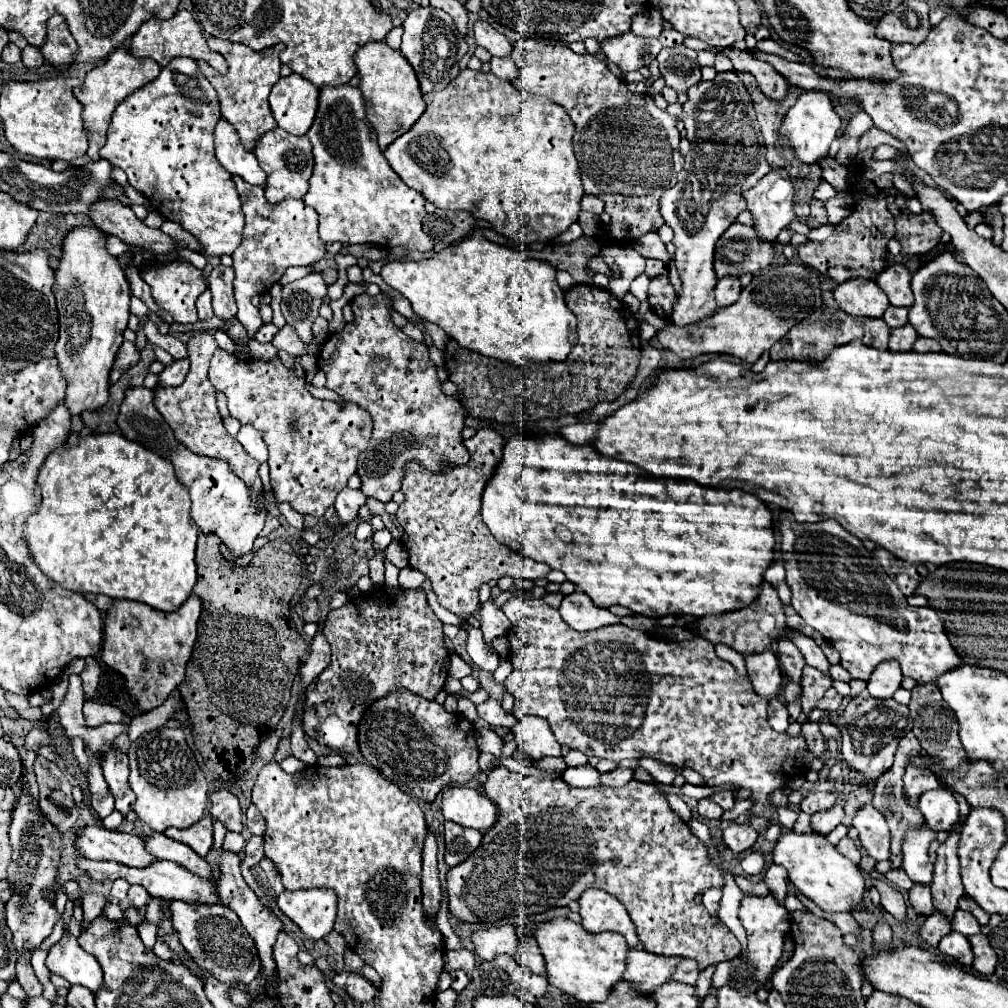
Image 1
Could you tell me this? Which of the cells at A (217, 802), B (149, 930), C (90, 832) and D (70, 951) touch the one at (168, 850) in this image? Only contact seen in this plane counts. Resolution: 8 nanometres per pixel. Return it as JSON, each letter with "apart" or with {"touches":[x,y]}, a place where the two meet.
{"A":"apart","B":"apart","C":{"touches":[148,851]},"D":"apart"}

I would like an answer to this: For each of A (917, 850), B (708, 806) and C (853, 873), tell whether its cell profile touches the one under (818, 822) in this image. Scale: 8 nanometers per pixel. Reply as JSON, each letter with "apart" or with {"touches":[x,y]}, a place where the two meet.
{"A":"apart","B":"apart","C":{"touches":[819,833]}}

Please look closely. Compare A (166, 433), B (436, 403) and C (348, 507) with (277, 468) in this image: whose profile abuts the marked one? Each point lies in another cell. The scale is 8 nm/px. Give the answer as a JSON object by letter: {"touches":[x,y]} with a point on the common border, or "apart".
{"A":"apart","B":{"touches":[371,429]},"C":{"touches":[338,494]}}

